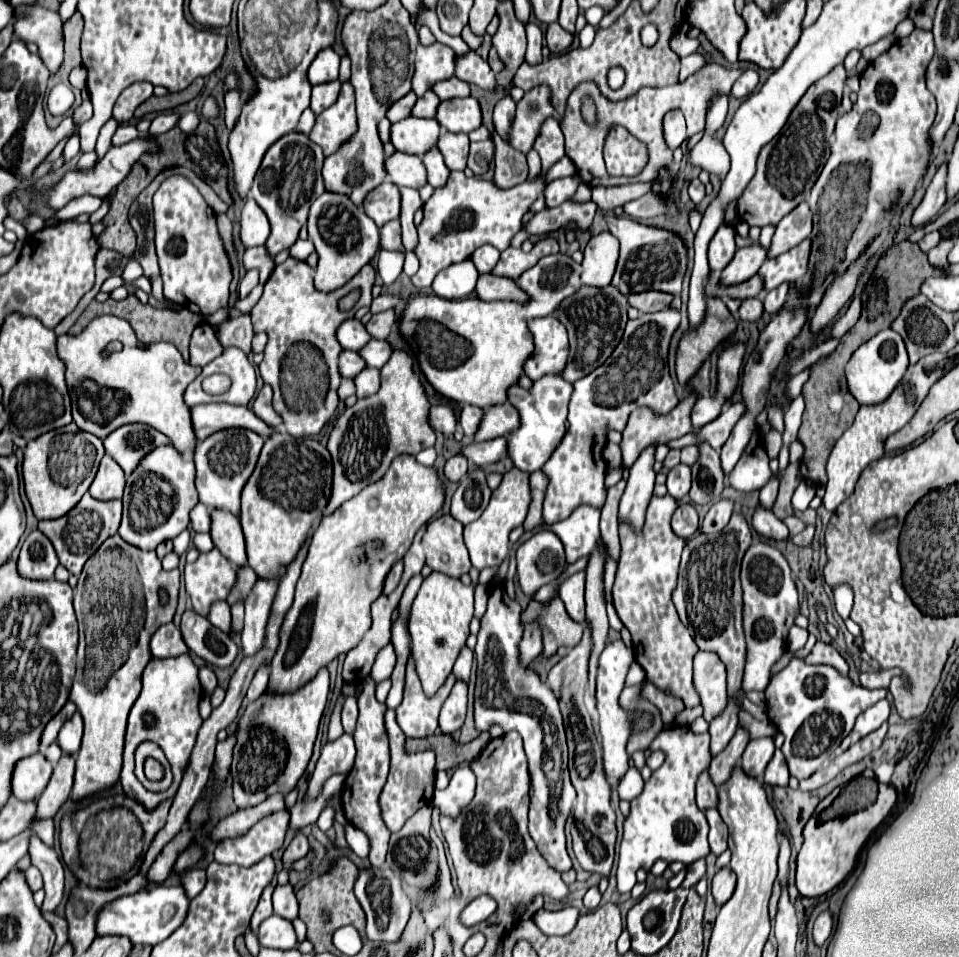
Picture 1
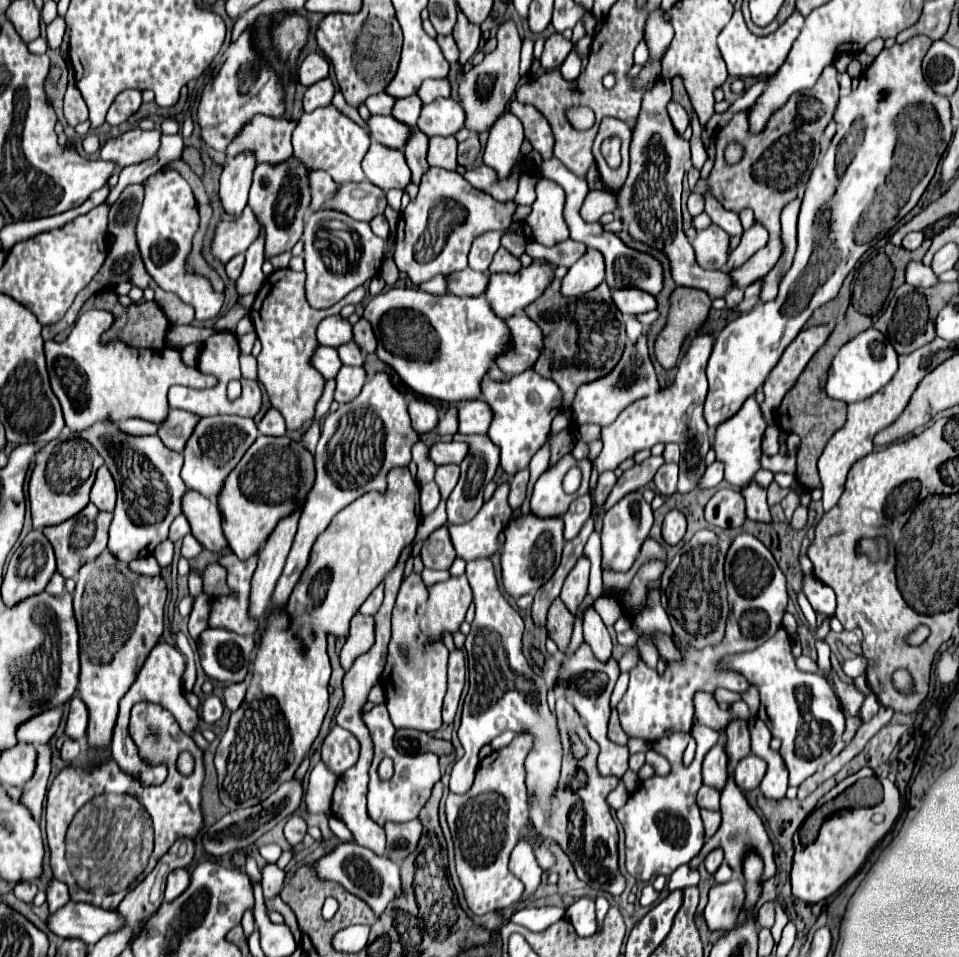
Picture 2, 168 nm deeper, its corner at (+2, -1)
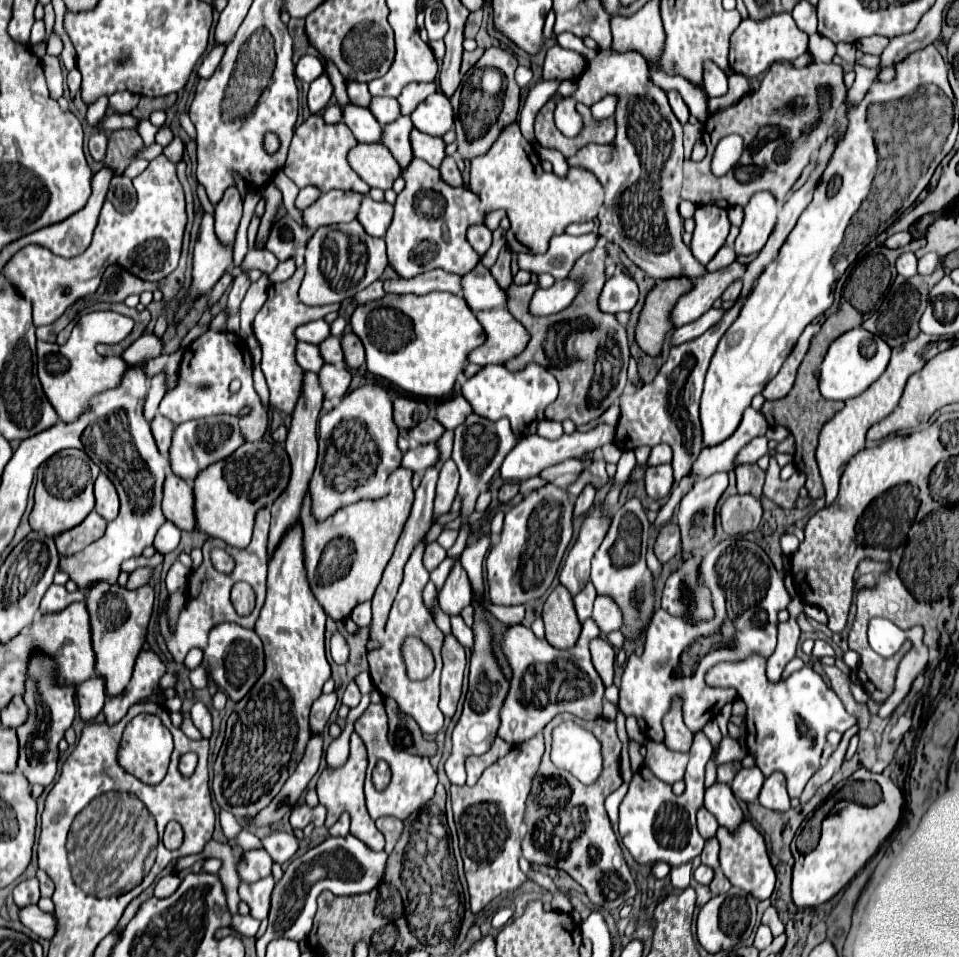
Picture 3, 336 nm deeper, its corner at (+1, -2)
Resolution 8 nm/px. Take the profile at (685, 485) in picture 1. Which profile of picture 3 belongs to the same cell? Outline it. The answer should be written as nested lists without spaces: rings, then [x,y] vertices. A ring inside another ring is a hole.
[[[660,464],[660,466],[648,466],[646,476],[646,492],[652,500],[660,500],[666,498],[672,490],[674,484],[674,472],[672,472],[672,464]]]

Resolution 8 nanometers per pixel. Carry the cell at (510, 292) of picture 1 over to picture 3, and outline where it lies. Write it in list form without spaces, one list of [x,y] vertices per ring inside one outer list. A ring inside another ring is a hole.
[[[430,270],[422,276],[410,278],[410,280],[386,280],[384,282],[386,292],[394,294],[430,294],[430,292],[450,292],[450,294],[462,294],[462,276],[446,272],[446,270]]]

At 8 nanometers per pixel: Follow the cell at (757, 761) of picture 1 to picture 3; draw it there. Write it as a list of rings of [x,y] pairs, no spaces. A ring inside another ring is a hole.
[[[758,766],[752,768],[742,768],[736,778],[732,780],[732,792],[736,798],[744,802],[754,802],[760,794],[760,788],[764,784],[764,774],[760,772]]]

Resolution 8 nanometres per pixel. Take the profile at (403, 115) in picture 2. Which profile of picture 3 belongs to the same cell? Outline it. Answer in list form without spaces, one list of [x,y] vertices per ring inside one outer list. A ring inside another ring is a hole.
[[[374,98],[370,104],[370,112],[374,112],[374,118],[378,118],[378,122],[382,126],[392,124],[394,120],[398,120],[400,114],[400,104],[394,98]]]

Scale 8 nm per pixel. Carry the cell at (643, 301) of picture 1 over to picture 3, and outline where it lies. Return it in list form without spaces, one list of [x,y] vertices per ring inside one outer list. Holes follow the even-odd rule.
[[[616,272],[612,278],[606,280],[600,296],[602,312],[610,314],[630,312],[636,306],[636,302],[638,302],[638,286],[632,278]]]

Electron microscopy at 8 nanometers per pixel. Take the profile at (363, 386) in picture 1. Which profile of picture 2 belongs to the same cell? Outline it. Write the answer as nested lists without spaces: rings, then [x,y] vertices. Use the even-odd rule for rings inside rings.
[[[341,367],[341,371],[335,377],[337,387],[335,387],[335,401],[337,403],[347,403],[355,399],[365,383],[365,369],[363,367]]]

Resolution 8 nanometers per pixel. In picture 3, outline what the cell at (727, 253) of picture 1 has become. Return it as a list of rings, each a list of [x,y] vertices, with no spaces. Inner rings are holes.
[[[698,206],[694,220],[696,228],[690,248],[696,260],[706,266],[726,242],[730,230],[728,214],[718,206]]]

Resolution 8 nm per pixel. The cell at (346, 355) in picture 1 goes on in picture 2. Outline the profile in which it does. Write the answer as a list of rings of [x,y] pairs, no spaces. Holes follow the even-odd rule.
[[[317,347],[311,363],[313,363],[313,367],[317,367],[317,371],[325,379],[333,379],[337,375],[337,371],[341,369],[341,361],[337,359],[337,351],[333,347]]]

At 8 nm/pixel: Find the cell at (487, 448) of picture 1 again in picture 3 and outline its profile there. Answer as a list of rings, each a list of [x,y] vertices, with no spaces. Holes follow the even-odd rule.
[[[414,444],[404,456],[402,456],[402,466],[410,468],[412,472],[422,474],[426,468],[438,464],[440,460],[440,450],[438,444]]]

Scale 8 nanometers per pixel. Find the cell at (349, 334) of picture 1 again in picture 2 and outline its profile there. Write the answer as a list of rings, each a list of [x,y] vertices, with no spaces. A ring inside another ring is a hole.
[[[341,315],[327,317],[319,323],[317,327],[317,341],[319,345],[329,345],[329,347],[339,347],[341,343],[349,343],[353,339],[353,331],[347,319]]]

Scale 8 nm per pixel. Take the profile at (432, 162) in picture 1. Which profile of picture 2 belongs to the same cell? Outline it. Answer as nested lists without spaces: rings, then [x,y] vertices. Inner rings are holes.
[[[413,127],[413,137],[407,139],[403,153],[405,153],[405,161],[411,169],[411,181],[415,185],[419,185],[421,175],[429,169],[429,165],[427,165],[427,135],[419,127]]]

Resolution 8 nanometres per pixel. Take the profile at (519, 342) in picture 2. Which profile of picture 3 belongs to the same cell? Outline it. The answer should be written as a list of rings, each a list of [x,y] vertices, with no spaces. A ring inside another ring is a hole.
[[[496,308],[476,314],[486,332],[486,344],[470,352],[470,362],[478,366],[506,364],[514,356],[522,354],[530,342],[528,330],[506,310]]]

